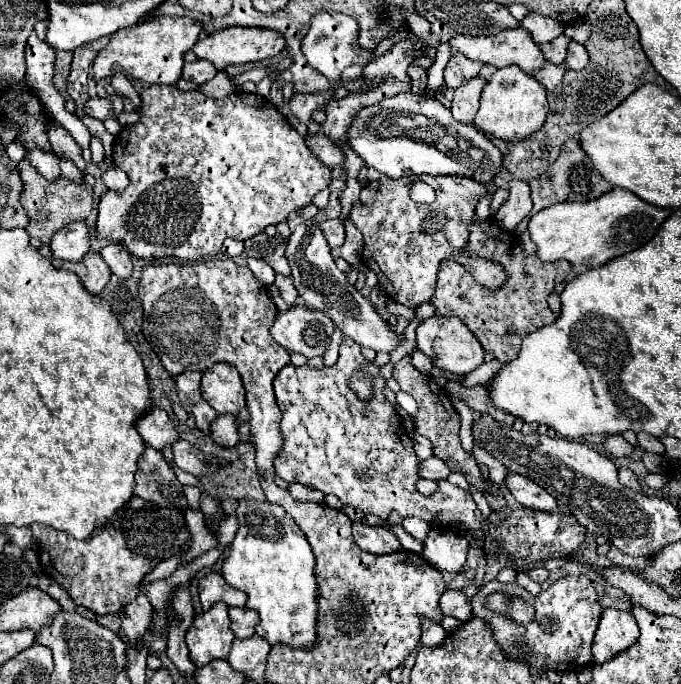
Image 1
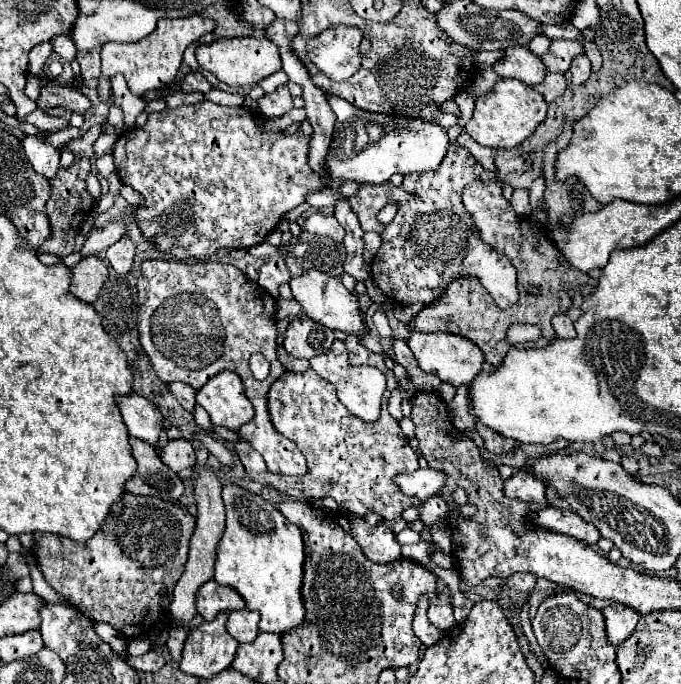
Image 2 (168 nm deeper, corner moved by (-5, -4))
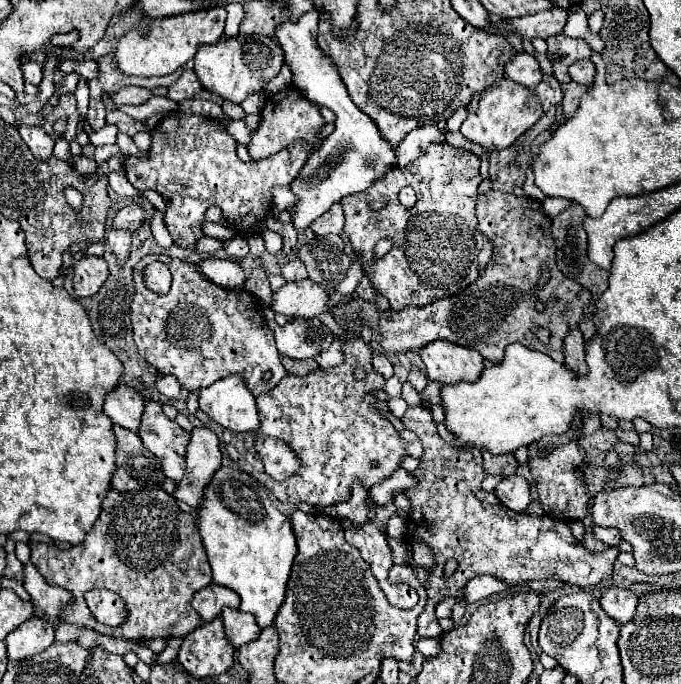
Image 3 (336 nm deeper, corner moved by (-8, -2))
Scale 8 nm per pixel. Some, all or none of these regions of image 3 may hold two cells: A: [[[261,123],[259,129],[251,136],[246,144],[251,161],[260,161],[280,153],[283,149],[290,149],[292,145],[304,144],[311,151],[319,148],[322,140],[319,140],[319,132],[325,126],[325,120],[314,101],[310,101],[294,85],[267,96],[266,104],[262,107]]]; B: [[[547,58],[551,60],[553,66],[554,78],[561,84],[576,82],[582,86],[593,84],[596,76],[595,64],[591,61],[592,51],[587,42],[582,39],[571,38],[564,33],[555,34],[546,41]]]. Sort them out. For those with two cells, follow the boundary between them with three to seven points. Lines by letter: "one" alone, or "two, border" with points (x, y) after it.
A: one
B: two, border (590, 59), (577, 59), (568, 68), (568, 76), (571, 80)

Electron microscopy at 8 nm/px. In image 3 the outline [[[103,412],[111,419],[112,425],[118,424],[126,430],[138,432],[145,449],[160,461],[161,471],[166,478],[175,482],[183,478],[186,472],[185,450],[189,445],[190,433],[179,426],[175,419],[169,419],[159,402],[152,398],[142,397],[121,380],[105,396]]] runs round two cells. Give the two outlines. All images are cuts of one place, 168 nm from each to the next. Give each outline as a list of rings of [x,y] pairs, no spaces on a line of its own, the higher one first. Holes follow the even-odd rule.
[[[121,380],[105,396],[103,412],[111,419],[112,425],[118,424],[126,430],[138,432],[144,412],[144,399]]]
[[[145,398],[138,436],[145,449],[160,461],[163,475],[179,482],[186,472],[185,450],[189,445],[190,433],[175,419],[169,419],[159,402]]]

